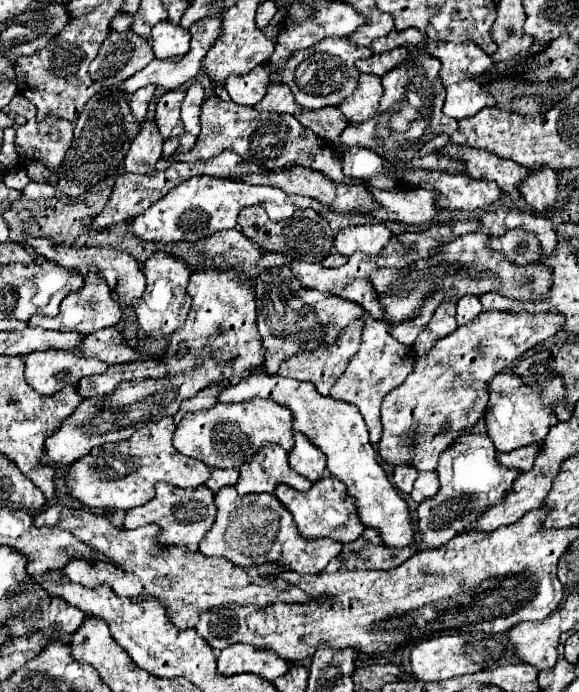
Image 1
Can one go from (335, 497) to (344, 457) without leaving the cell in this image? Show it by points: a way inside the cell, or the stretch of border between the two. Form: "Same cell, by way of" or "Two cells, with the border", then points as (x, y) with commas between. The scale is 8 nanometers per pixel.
Two cells, with the border (331, 475), (344, 484), (344, 491), (348, 499), (355, 501), (356, 517), (359, 517), (364, 529)

